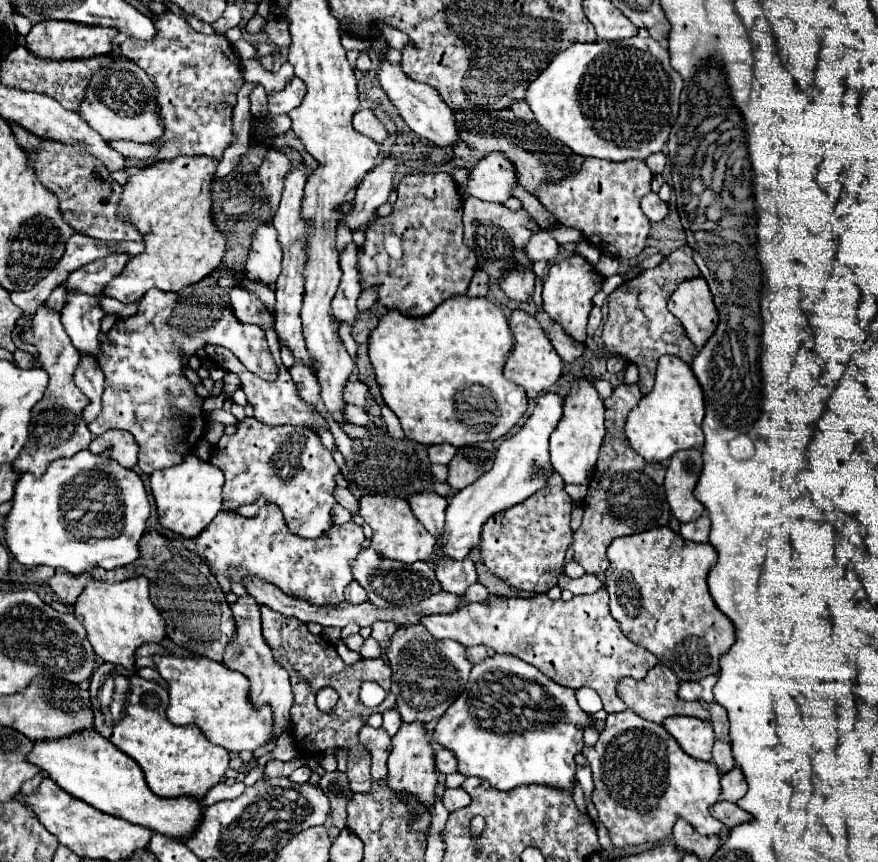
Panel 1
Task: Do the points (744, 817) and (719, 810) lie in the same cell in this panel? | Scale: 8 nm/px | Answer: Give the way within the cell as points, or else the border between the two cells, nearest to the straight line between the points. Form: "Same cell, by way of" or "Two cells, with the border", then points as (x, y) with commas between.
Same cell, by way of (731, 814)

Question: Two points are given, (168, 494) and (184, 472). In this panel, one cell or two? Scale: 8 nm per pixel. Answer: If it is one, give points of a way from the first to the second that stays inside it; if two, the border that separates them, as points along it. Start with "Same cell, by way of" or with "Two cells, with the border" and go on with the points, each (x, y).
Same cell, by way of (176, 484)

